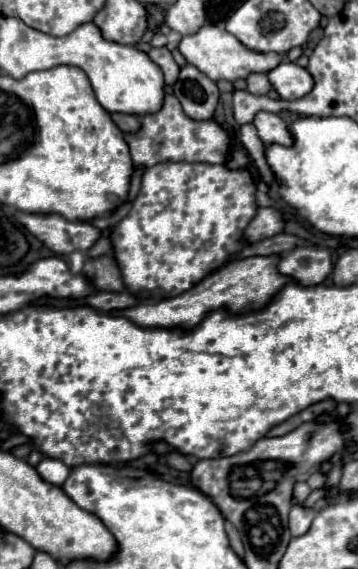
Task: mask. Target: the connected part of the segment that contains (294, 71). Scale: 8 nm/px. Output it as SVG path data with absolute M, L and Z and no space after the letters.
M281 61L275 69L267 73L267 77L271 81L271 87L279 93L279 97L287 101L301 99L313 89L313 79L307 73L307 69L291 61Z

